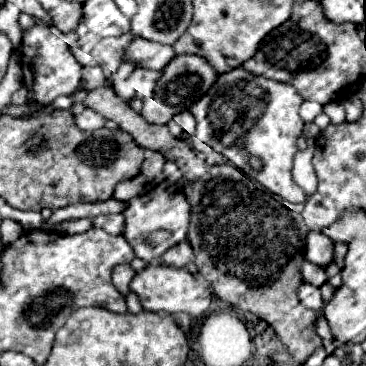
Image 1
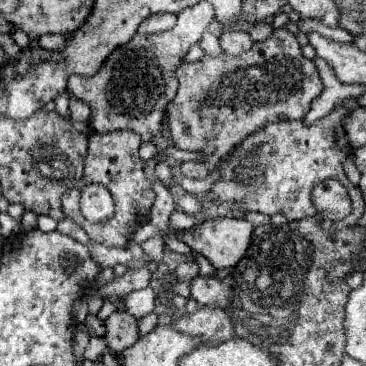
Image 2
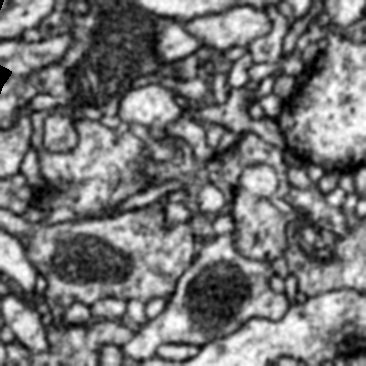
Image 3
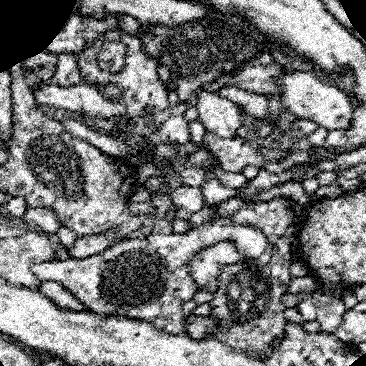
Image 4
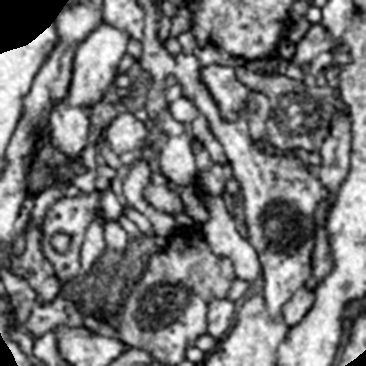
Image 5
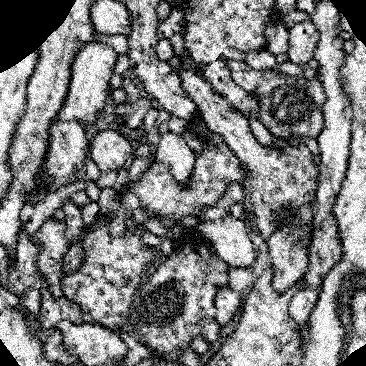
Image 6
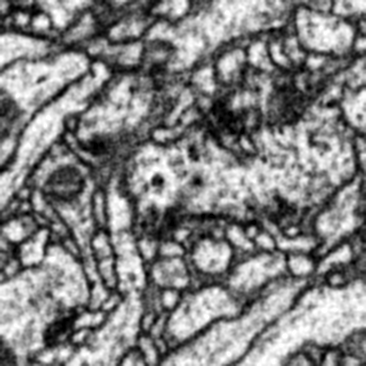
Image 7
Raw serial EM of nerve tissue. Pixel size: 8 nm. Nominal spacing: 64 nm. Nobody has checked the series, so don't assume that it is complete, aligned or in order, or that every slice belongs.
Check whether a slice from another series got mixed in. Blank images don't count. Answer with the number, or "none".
1

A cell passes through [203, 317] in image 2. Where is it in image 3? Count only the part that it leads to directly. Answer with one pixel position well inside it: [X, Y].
[173, 42]

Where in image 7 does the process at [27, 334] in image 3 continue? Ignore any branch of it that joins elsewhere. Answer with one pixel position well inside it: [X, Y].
[320, 33]

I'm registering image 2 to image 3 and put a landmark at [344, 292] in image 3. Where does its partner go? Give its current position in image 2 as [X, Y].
[13, 123]

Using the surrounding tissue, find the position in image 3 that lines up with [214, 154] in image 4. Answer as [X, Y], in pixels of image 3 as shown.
[176, 135]

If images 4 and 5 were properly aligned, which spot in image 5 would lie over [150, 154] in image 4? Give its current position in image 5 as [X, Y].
[159, 209]

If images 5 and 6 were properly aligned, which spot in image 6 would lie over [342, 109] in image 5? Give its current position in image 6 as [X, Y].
[340, 99]

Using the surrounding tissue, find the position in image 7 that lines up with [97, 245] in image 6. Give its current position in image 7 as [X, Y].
[301, 181]

